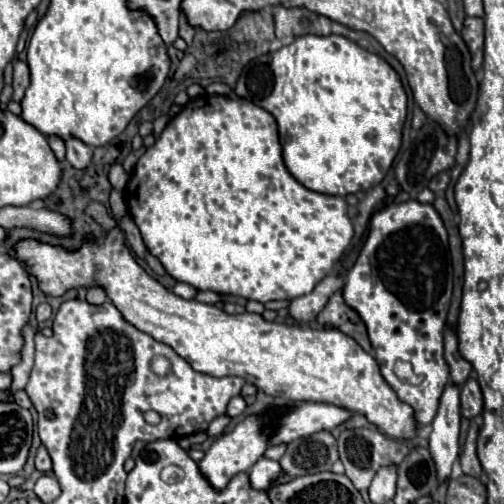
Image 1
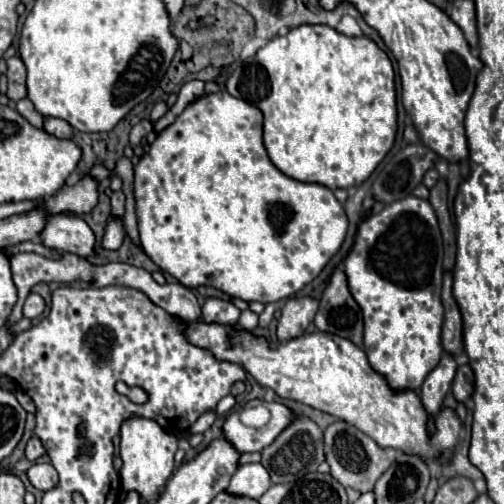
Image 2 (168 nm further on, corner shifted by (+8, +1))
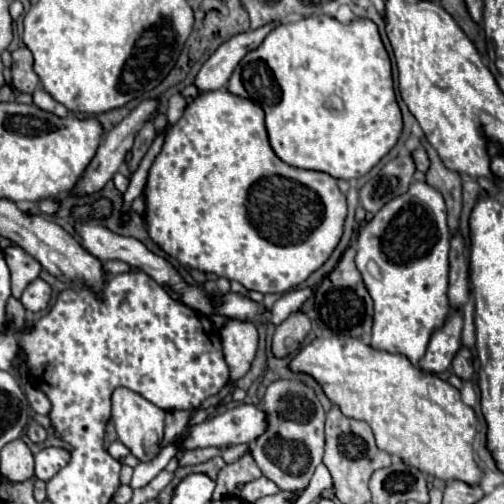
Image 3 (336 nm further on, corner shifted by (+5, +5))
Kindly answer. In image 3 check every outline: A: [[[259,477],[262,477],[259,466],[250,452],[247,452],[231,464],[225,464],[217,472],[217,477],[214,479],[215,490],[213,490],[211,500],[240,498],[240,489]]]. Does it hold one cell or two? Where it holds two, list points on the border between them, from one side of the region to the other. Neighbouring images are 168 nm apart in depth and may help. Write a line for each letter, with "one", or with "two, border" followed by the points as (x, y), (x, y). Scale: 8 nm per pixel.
A: one

